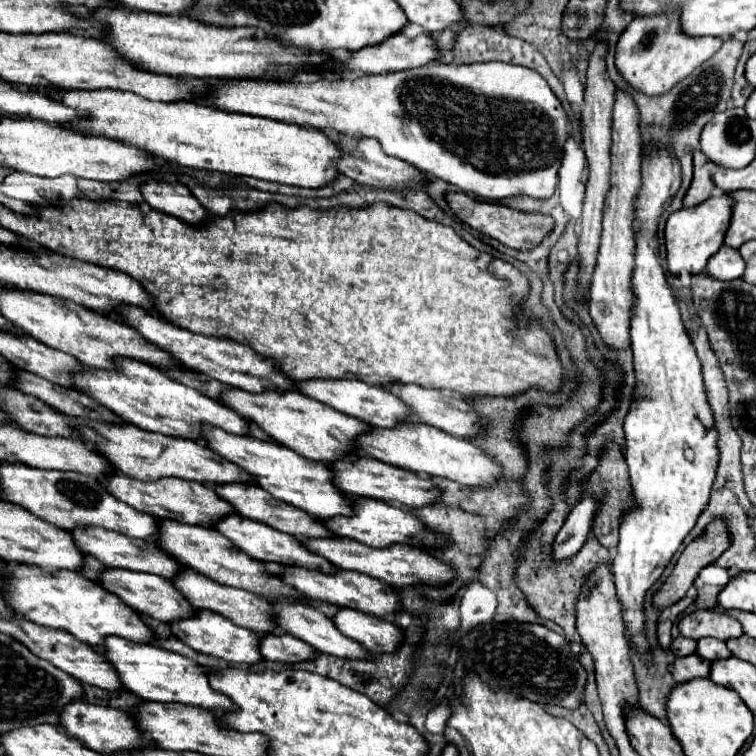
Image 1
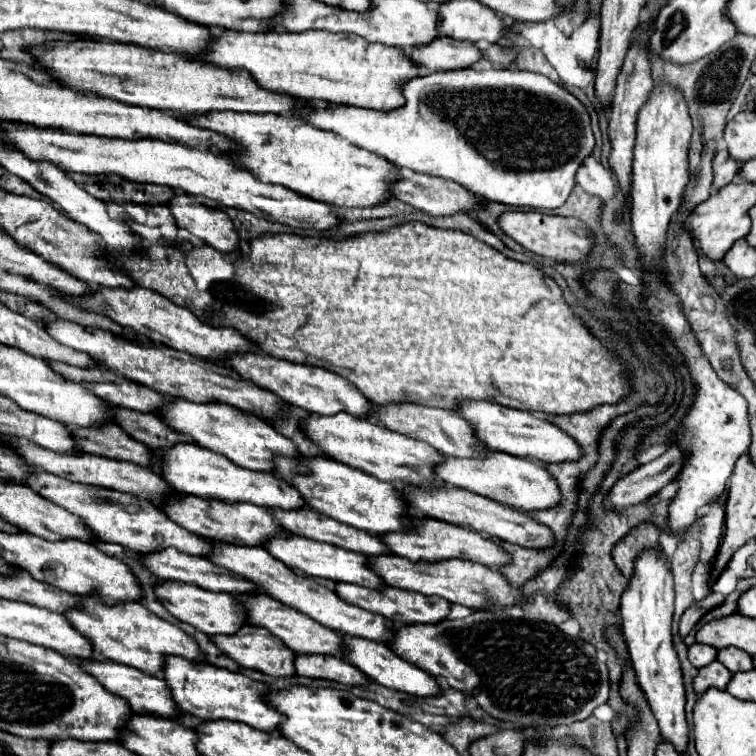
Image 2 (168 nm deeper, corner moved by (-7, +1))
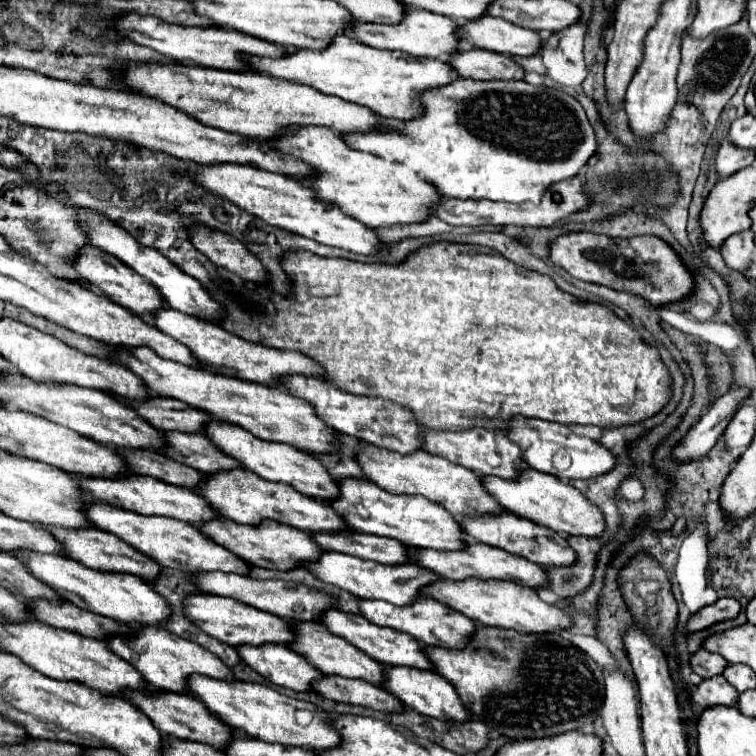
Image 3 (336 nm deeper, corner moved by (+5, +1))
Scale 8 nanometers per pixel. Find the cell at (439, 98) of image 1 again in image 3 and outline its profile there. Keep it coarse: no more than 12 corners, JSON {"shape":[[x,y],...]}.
{"shape":[[466,80],[346,144],[446,198],[538,204],[596,152],[576,98]]}

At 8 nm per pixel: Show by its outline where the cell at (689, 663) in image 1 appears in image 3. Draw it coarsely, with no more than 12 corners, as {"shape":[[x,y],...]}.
{"shape":[[724,676],[706,678],[692,692],[702,710],[736,706],[736,688]]}

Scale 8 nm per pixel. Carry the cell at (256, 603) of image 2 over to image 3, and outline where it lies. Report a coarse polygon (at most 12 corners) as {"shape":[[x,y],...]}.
{"shape":[[294,622],[302,654],[326,676],[384,686],[384,664],[322,622]]}

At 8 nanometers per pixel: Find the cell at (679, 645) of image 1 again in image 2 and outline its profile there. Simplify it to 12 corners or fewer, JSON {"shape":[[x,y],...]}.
{"shape":[[692,644],[688,660],[700,668],[716,660],[712,646]]}

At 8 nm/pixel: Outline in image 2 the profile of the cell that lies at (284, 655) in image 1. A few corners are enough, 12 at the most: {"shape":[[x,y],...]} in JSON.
{"shape":[[296,654],[296,674],[360,686],[366,676],[342,658]]}

